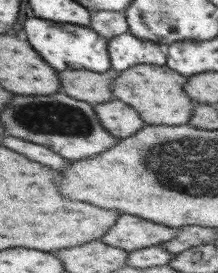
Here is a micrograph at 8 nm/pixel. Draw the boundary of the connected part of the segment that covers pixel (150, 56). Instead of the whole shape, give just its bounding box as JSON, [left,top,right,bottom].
[106,33,165,72]

